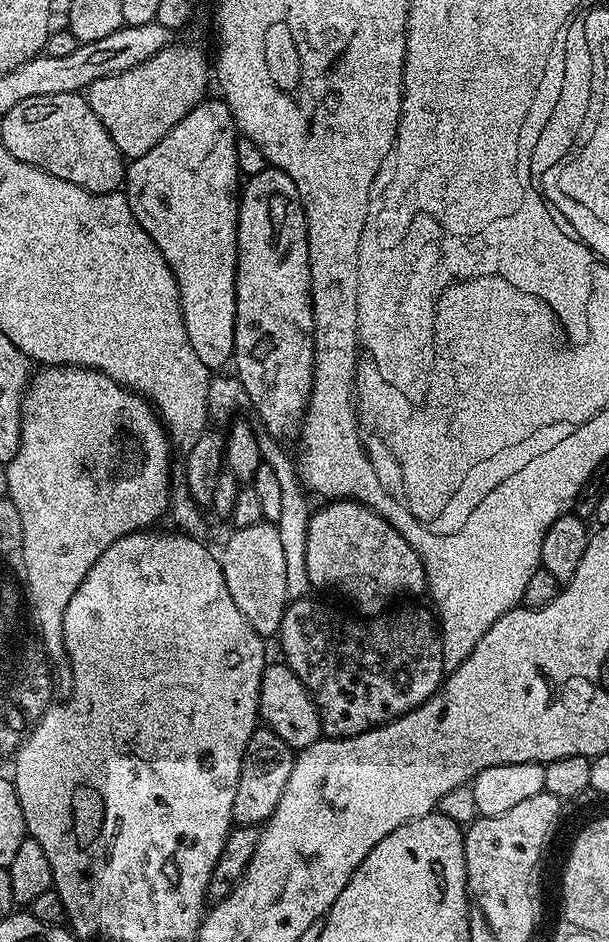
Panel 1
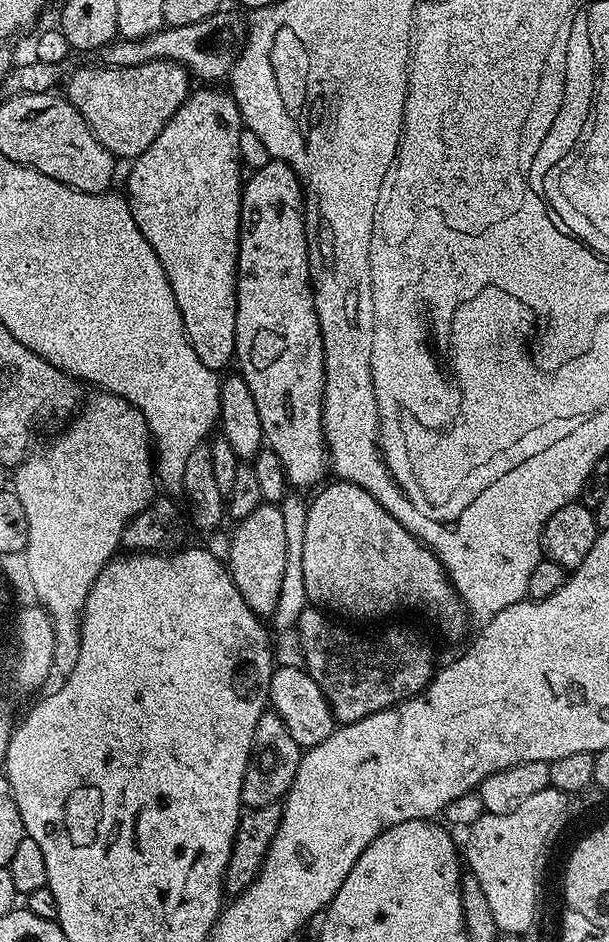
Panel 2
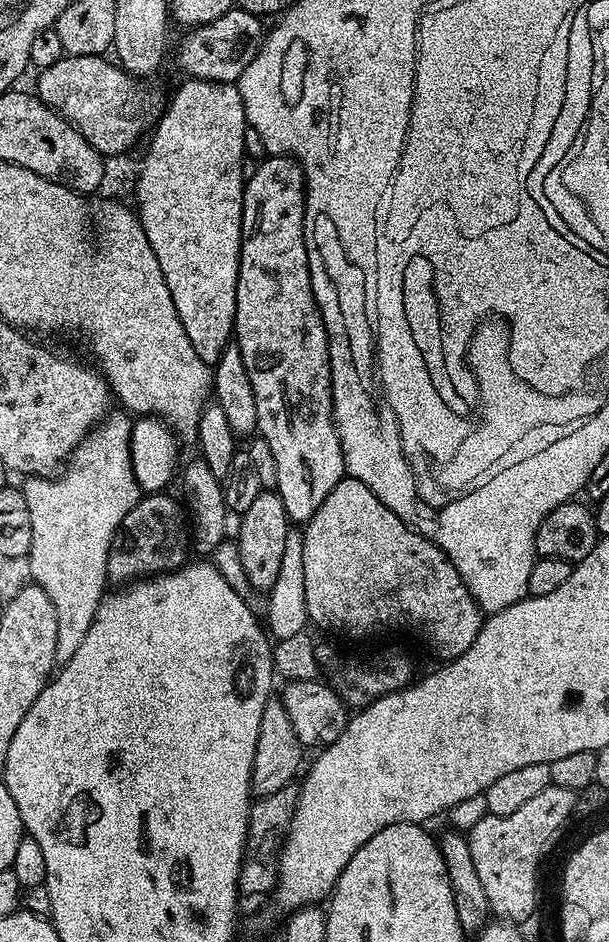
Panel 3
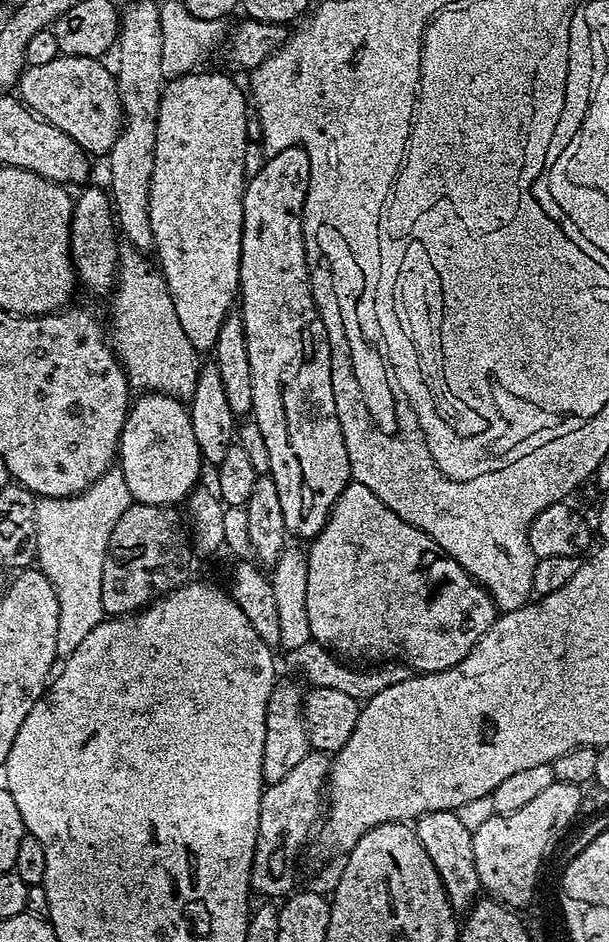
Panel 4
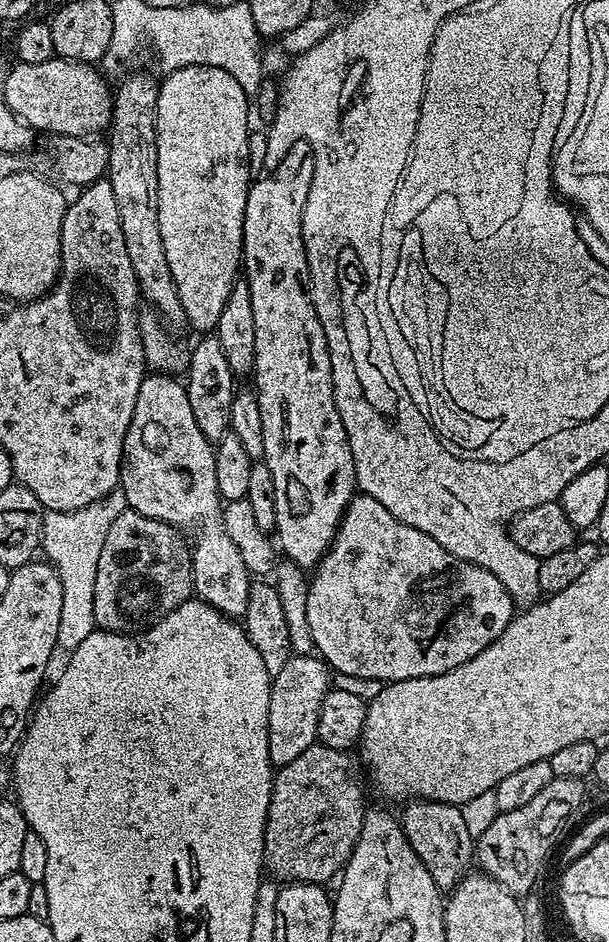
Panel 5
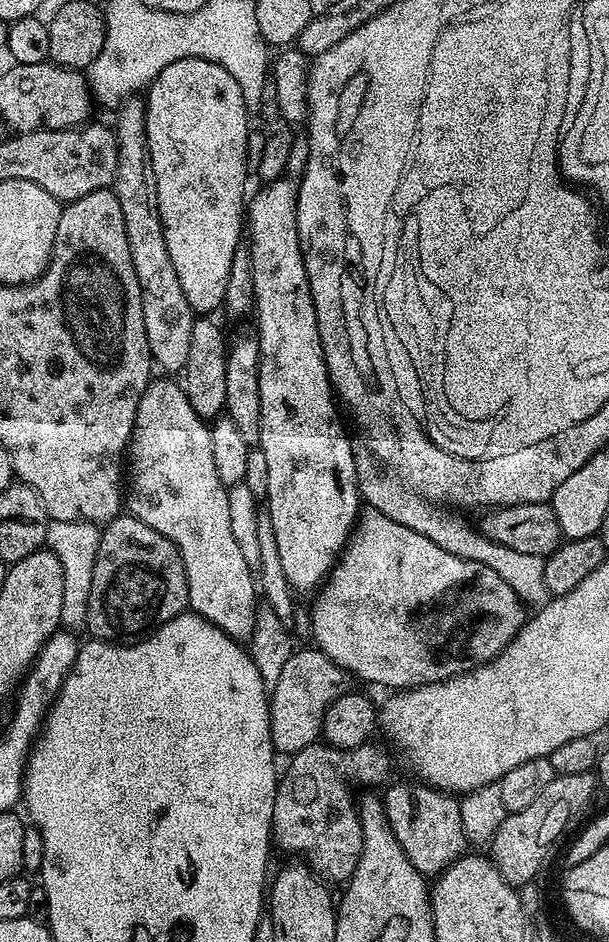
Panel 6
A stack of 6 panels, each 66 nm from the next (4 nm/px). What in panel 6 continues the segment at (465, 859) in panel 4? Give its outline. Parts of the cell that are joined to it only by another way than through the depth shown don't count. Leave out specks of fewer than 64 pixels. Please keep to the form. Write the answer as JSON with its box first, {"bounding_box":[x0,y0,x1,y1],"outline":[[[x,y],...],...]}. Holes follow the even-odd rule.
{"bounding_box":[383,782,470,878],"outline":[[[419,782],[411,783],[389,783],[383,789],[384,813],[394,838],[398,838],[398,846],[402,846],[406,858],[410,858],[410,863],[414,865],[414,870],[421,872],[425,878],[435,878],[465,855],[467,848],[464,847],[469,847],[470,844],[462,830],[460,800],[439,788],[429,788],[427,784]]]}

